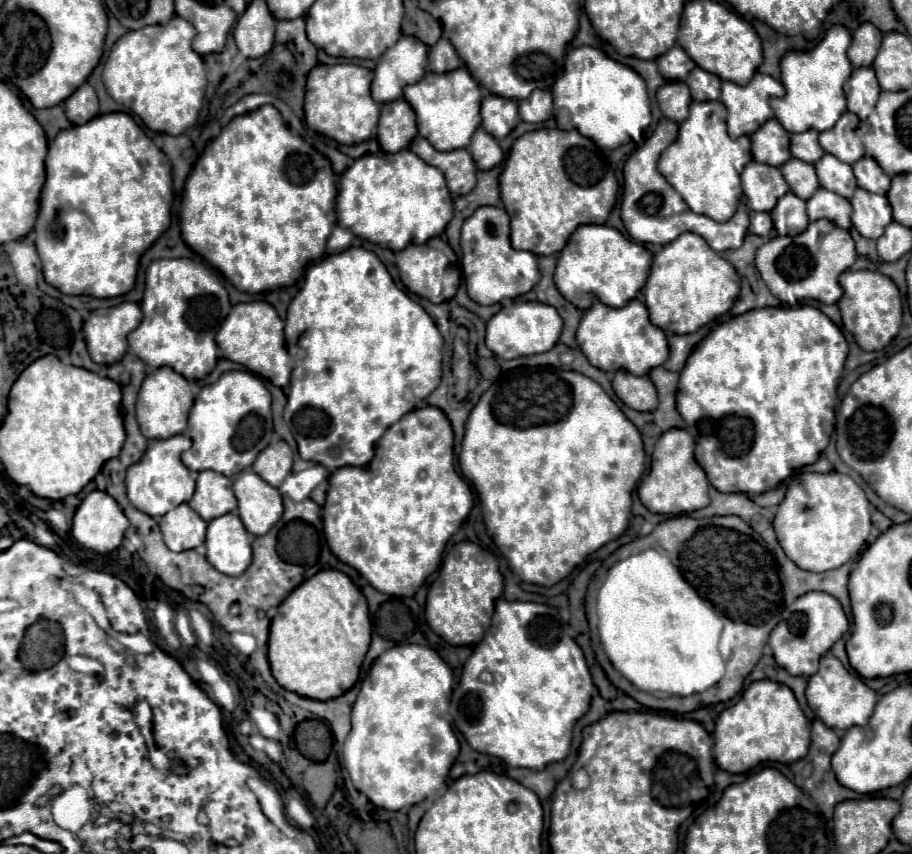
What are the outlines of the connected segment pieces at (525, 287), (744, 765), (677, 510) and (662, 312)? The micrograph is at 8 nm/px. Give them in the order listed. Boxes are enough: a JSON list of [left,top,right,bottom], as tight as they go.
[[459,207,539,305],[715,679,809,773],[637,429,709,515],[645,233,739,333]]

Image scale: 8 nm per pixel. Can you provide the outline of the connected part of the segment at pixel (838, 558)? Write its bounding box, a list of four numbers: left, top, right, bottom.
[773,471,871,573]

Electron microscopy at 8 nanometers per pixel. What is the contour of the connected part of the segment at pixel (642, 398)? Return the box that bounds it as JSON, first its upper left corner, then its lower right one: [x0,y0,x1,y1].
[613,371,657,411]

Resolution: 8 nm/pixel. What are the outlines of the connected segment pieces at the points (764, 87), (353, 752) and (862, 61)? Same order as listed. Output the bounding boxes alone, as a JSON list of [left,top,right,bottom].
[[721,73,785,139],[343,645,459,811],[849,23,881,67]]

